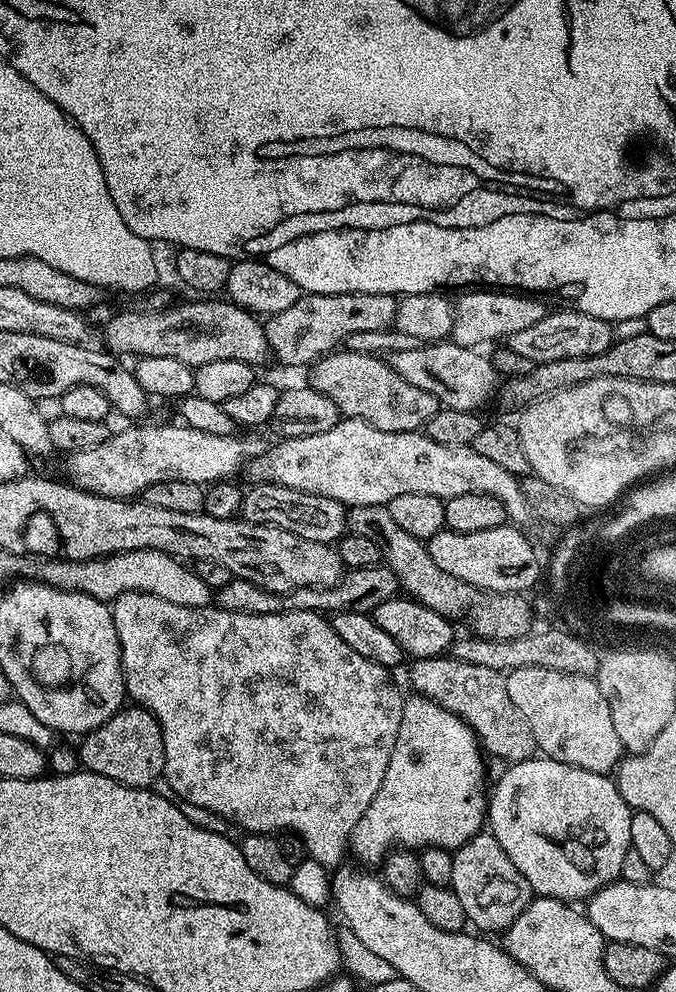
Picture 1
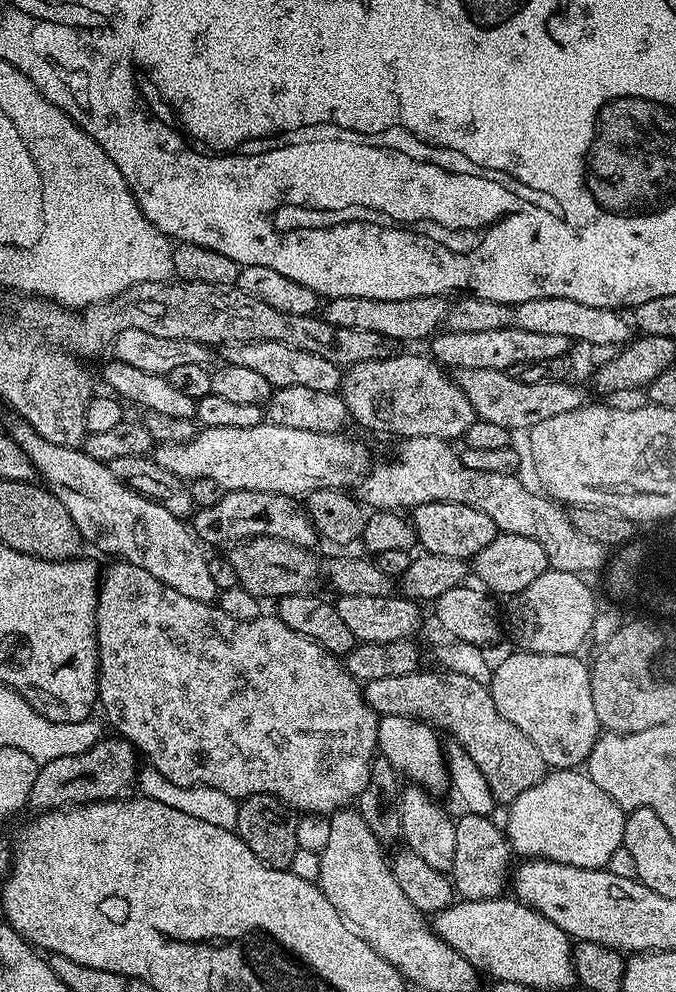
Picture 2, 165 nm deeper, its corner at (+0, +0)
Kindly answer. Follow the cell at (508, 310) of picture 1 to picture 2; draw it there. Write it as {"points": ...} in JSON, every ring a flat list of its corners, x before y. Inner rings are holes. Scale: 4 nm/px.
{"points":[[534,298,530,302,515,305,514,324,522,330,530,330,530,334,562,334,569,342,581,340,584,346,623,346,633,339,634,328,623,320,621,313,615,308,599,308,586,306,582,302,574,302,574,298]]}

